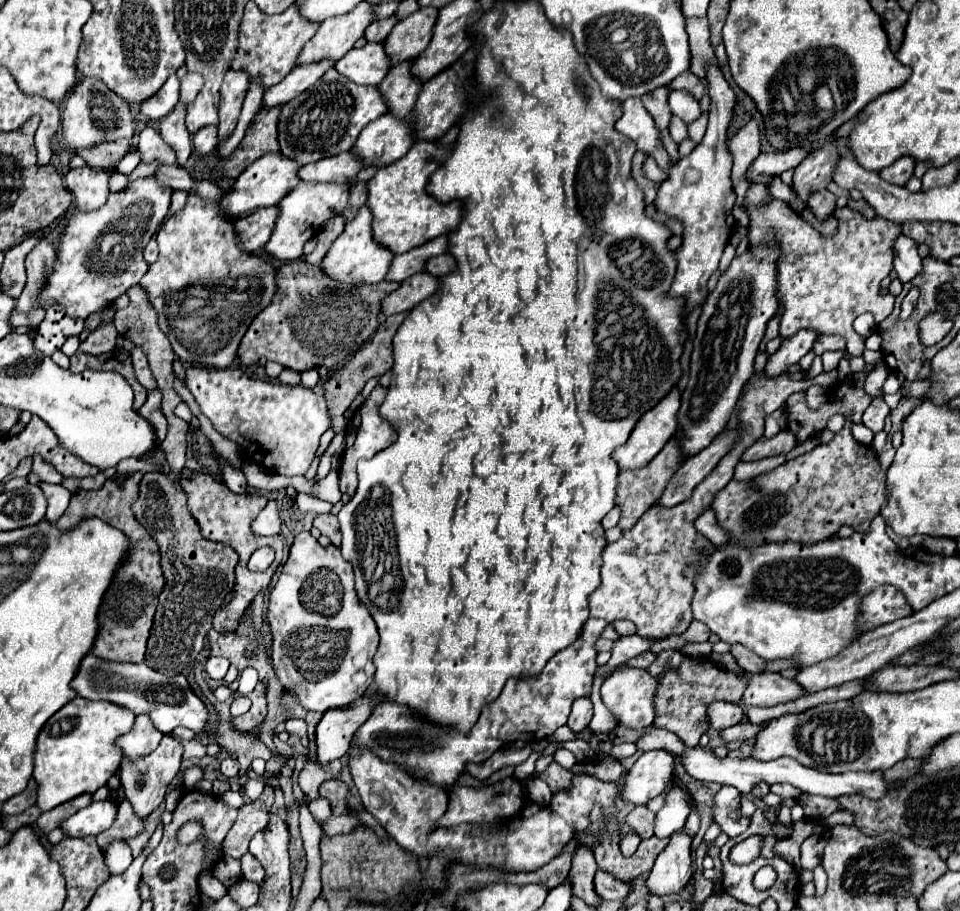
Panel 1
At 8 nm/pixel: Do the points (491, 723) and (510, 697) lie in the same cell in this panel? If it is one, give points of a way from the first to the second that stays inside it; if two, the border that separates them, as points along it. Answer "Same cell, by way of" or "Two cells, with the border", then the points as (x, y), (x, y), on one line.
Same cell, by way of (496, 708)

